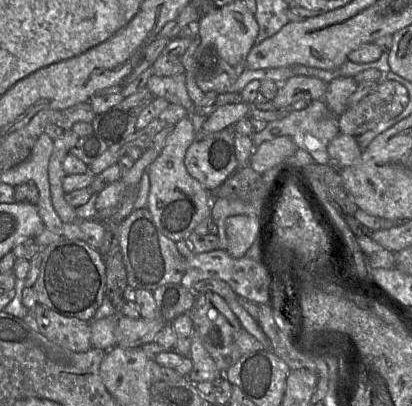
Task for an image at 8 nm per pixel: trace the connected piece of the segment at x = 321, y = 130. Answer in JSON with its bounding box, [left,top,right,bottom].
[251,100,339,165]

